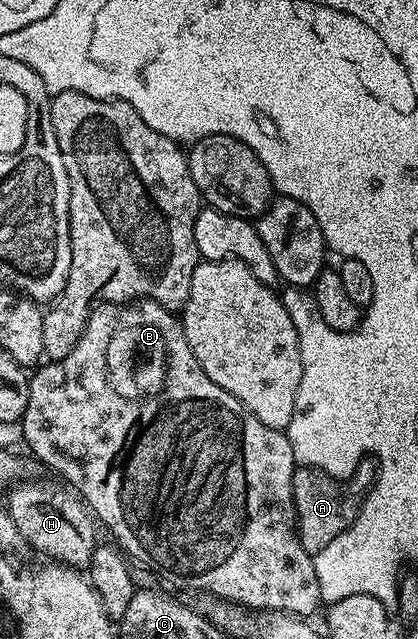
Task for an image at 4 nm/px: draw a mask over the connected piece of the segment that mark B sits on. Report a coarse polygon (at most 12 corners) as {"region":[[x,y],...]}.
{"region":[[158,302],[29,374],[130,559],[313,616],[293,449]]}

